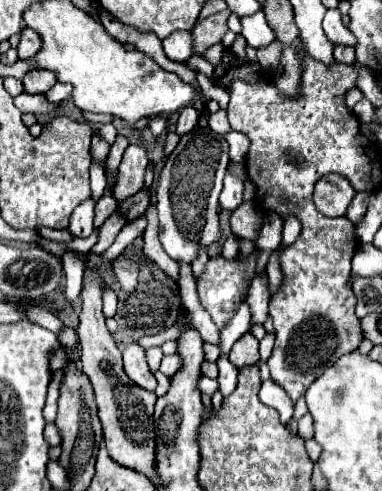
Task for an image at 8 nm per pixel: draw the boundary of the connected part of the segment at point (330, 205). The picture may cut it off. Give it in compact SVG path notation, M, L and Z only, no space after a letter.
M328 174L316 182L312 200L324 216L344 216L346 206L350 204L354 192L356 190L344 176Z

